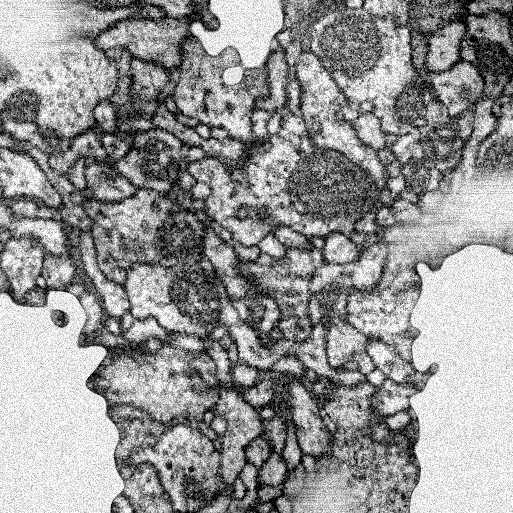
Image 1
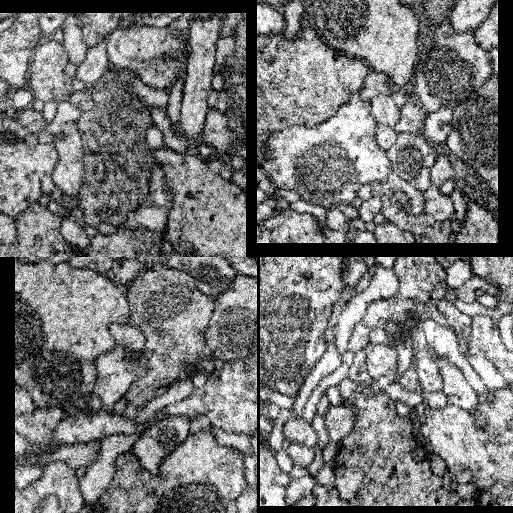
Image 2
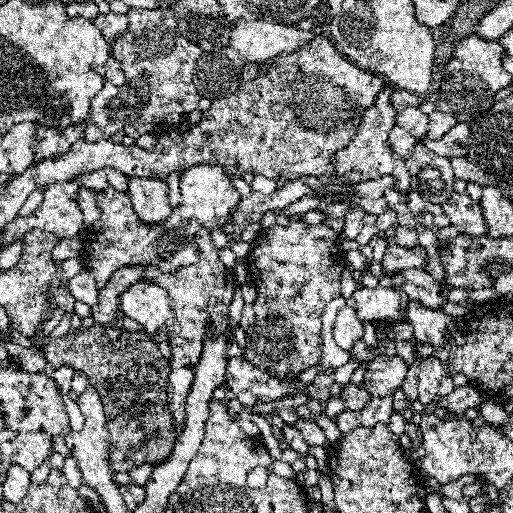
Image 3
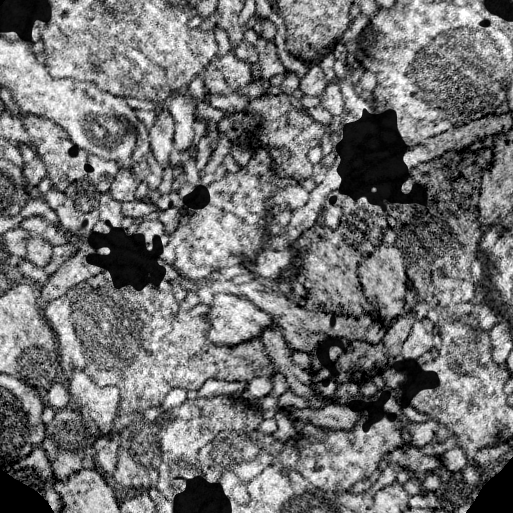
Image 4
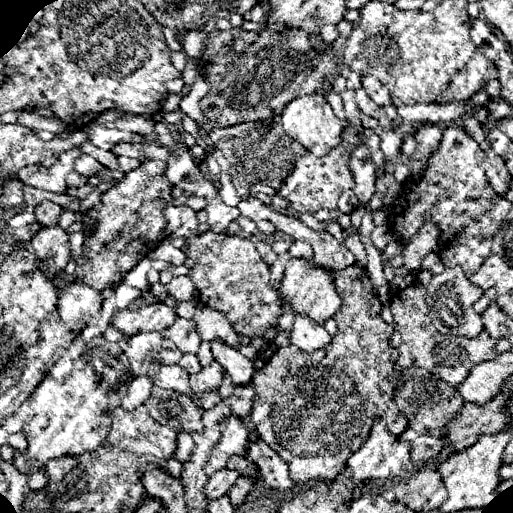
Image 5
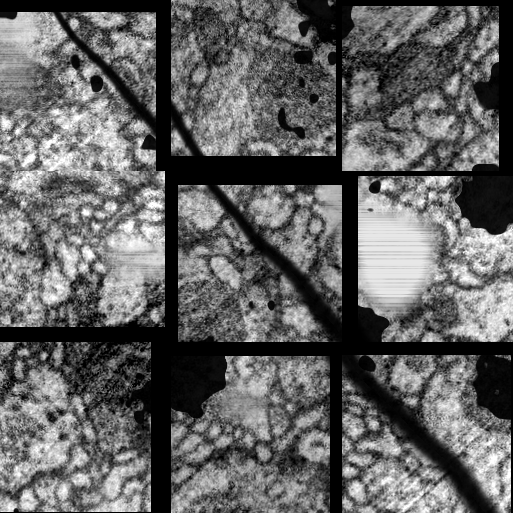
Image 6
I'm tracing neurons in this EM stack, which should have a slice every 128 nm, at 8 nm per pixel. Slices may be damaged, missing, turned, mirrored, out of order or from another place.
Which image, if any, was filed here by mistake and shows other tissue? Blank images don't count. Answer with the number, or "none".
none

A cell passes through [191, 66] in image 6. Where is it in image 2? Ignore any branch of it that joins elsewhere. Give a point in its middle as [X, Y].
[166, 303]

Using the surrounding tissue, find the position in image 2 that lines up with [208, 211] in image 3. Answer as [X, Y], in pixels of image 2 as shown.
[224, 475]

